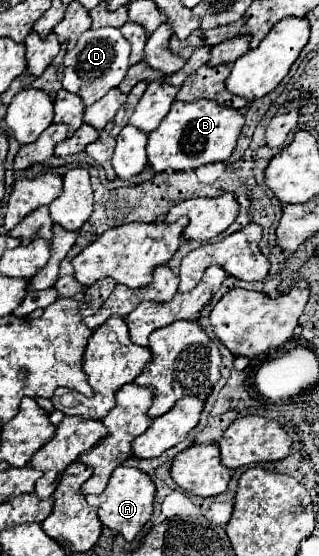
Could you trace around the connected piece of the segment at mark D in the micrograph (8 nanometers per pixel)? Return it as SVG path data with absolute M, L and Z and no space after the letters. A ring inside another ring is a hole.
M97 28L81 34L79 42L63 60L63 88L71 94L81 96L83 104L89 106L103 98L111 88L117 88L129 70L131 46L117 28Z

